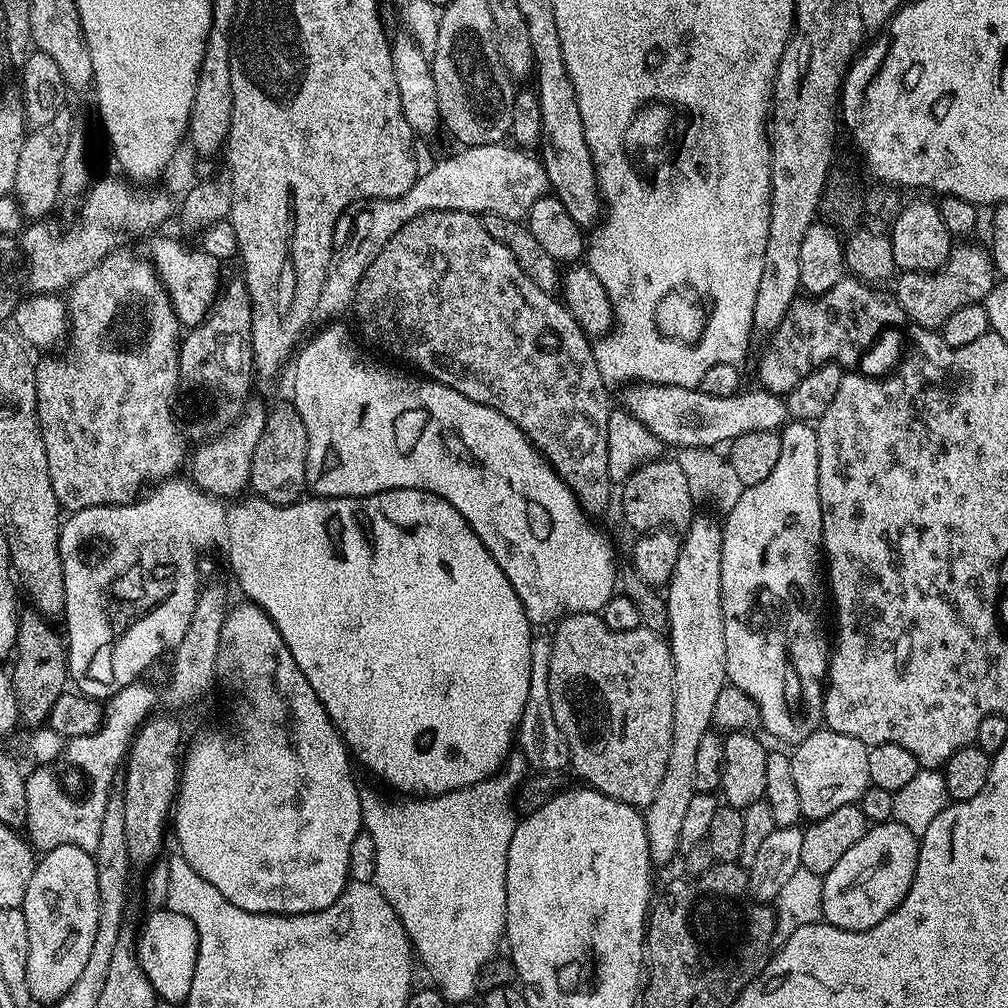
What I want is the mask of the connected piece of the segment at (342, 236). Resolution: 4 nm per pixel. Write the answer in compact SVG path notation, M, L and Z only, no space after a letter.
M507 143L498 144L474 144L464 146L453 156L448 156L445 160L437 162L433 168L428 168L419 173L416 181L406 190L406 194L395 196L389 200L358 200L348 205L336 219L336 224L332 227L332 261L328 264L328 272L324 275L322 288L318 294L315 315L321 316L324 322L333 318L340 318L352 307L352 299L356 297L356 287L372 264L377 253L382 246L395 232L404 225L407 220L413 220L416 216L421 216L423 212L437 212L438 210L458 210L459 212L471 212L473 214L483 214L493 212L502 214L511 220L523 221L528 215L528 211L534 206L534 202L549 191L548 175L544 165L531 151Z

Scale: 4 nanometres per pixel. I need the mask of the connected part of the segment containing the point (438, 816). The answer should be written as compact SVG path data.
M468 790L459 792L442 792L431 798L408 798L405 804L383 804L372 792L361 791L359 793L360 814L362 817L362 828L372 839L372 872L376 889L386 897L390 906L400 916L404 929L408 931L408 939L411 940L415 955L428 967L428 972L433 976L435 987L449 1005L464 1004L472 995L477 995L478 970L488 959L497 955L499 946L505 939L504 923L506 922L506 862L510 842L514 838L514 830L518 823L518 816L512 813L513 805L508 805L504 796L495 796L492 792L480 792L476 796L476 816L472 813L472 795Z

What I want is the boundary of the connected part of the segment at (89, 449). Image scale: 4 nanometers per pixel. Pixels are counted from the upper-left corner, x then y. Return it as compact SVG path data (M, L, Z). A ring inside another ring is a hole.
M113 250L100 257L91 268L87 268L80 276L72 281L66 292L67 327L72 338L72 353L65 360L48 360L44 365L35 369L36 378L36 419L40 425L40 437L44 439L44 449L48 459L50 486L54 490L54 498L61 509L69 513L81 512L94 506L107 504L126 504L137 499L138 493L153 482L175 477L180 463L185 463L186 452L180 445L180 432L176 429L176 420L172 417L172 399L178 393L180 382L180 341L182 325L177 320L168 301L168 291L160 283L155 268L143 255L135 256L132 252Z

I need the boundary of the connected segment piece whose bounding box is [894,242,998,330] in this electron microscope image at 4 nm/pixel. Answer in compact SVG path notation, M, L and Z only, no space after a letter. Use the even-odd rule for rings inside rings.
M960 242L953 247L947 262L935 272L901 271L895 277L894 295L902 306L905 317L918 328L939 330L954 310L979 304L988 297L988 291L997 283L998 273L987 247L979 248L972 242Z

